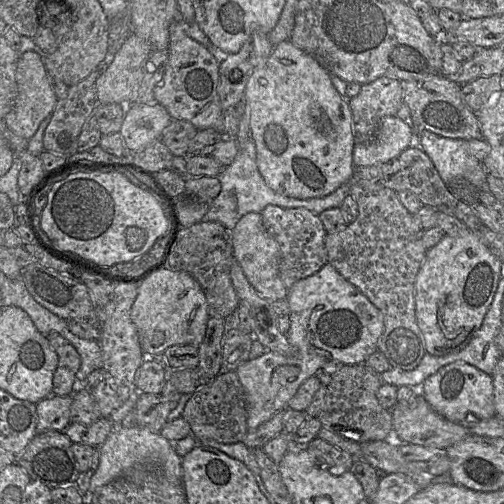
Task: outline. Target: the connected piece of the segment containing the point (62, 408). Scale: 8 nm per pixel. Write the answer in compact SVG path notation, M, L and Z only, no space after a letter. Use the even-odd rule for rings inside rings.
M72 395L58 396L52 399L42 399L36 404L37 425L36 434L49 431L65 432L70 422L70 407Z

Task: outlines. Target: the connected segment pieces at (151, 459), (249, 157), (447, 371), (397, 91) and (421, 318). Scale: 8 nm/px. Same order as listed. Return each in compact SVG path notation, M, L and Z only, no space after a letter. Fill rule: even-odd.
M115 426L100 447L100 462L90 480L87 494L129 474L134 467L158 466L162 474L173 484L182 483L182 467L180 456L176 453L174 443L145 427L134 426L122 428Z
M250 132L249 138L244 144L240 144L233 162L228 166L224 166L217 178L221 184L220 193L210 202L209 209L201 221L218 222L230 232L243 215L248 212L261 213L267 205L305 208L318 216L324 210L340 207L349 194L349 183L344 183L331 194L319 198L297 199L275 192L266 184L258 170L255 144Z
M463 361L440 368L421 384L419 391L439 415L451 422L461 423L468 415L479 419L496 415L491 375Z
M383 76L361 85L359 93L348 99L355 143L371 140L382 119L397 116L403 103L401 81L398 79Z
M469 229L467 230L467 232L465 232L464 235L459 235L455 237L444 235L443 238L435 246L427 250L425 258L419 268L414 283L415 317L417 325L424 338L424 346L426 353L434 356L445 356L448 354L459 352L468 345L475 332L480 328L484 316L493 301L495 292L497 290L498 282L501 278L501 269L502 262L499 260L499 258L480 240L477 235L475 235Z

